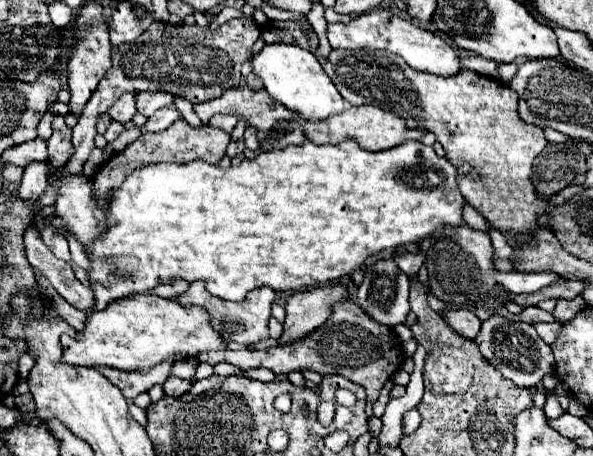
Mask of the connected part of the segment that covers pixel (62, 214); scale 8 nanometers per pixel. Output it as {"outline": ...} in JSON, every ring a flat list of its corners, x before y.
{"outline":[[62,175,54,211,54,217,68,227,68,231,82,243,84,249,90,249,98,235,102,235,106,229,106,215,94,207,94,201,90,199,90,187,90,177]]}

